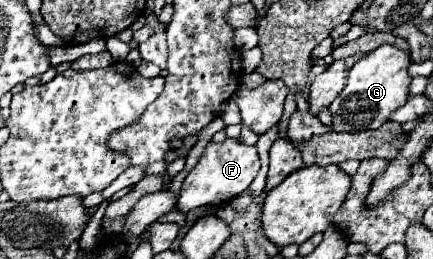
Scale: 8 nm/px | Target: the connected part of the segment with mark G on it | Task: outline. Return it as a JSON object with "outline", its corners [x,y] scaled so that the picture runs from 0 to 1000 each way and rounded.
{"outline":[[[878,174],[873,189],[855,197],[841,228],[818,243],[818,259],[804,266],[804,305],[790,359],[758,413],[767,436],[767,498],[781,514],[873,498],[901,452],[901,436],[910,436],[938,398],[947,328],[947,290],[938,274],[942,251],[947,212],[905,174]]]}

